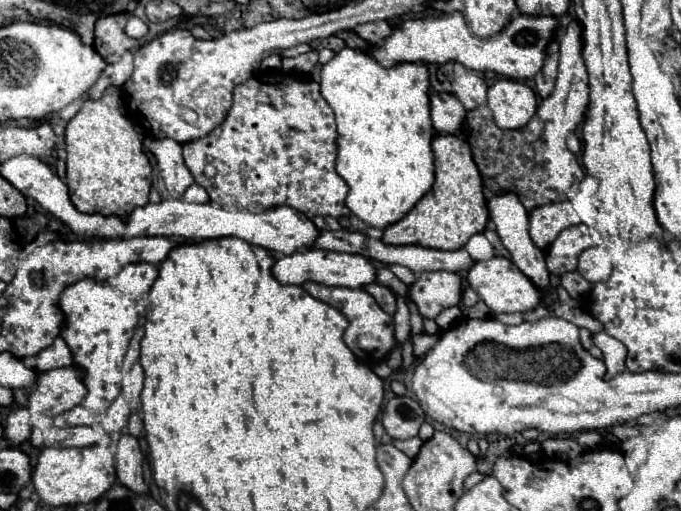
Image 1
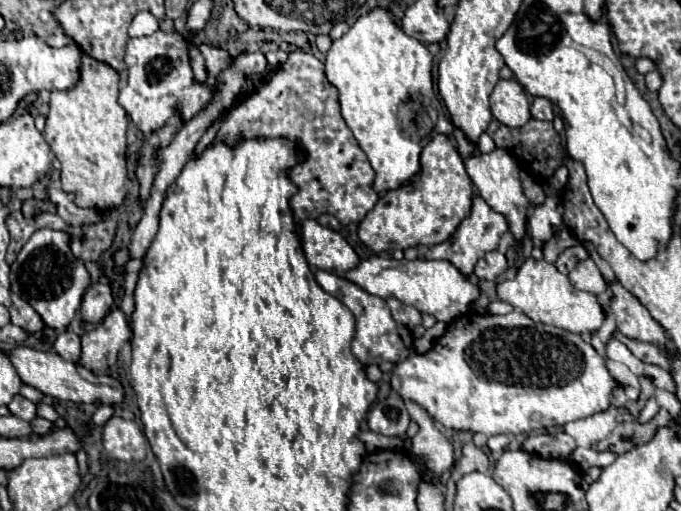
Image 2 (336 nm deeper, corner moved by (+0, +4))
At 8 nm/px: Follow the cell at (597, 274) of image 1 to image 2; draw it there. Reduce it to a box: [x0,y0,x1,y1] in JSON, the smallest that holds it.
[569,258,607,294]

